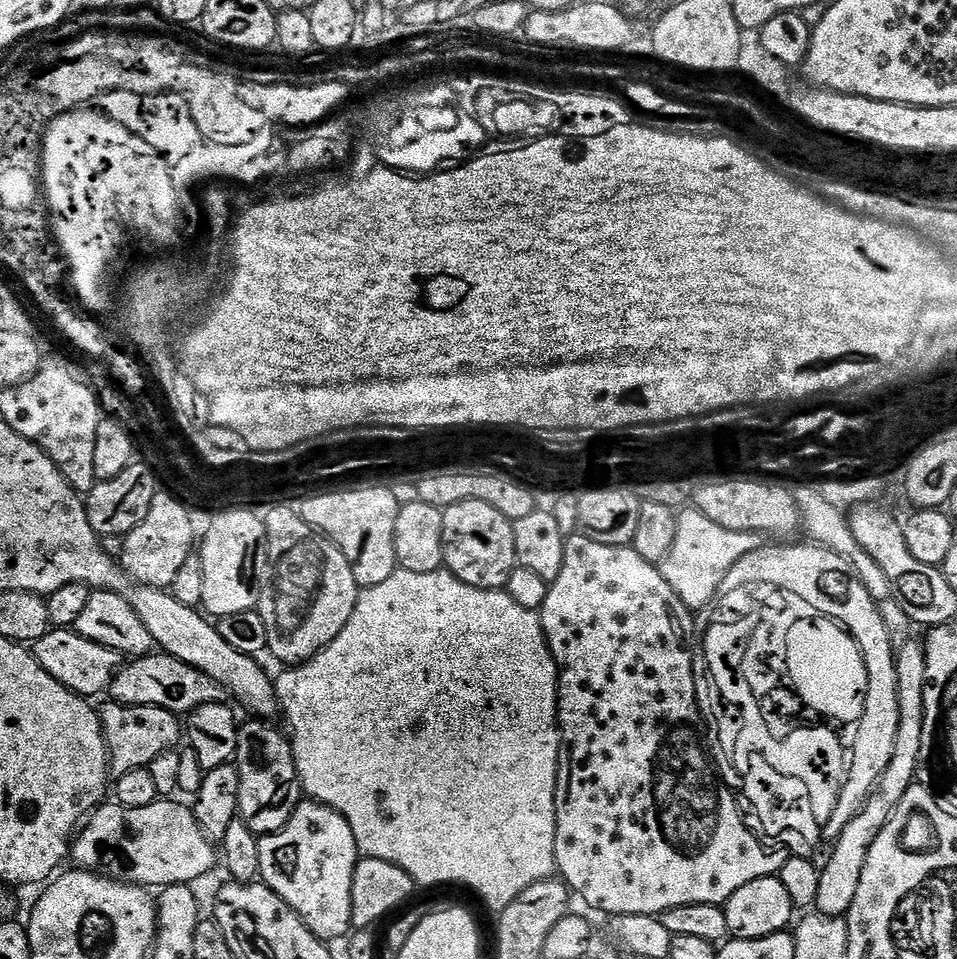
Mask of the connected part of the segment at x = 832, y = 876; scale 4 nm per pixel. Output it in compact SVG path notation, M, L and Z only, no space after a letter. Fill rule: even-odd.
M911 638L904 645L895 649L896 681L898 682L898 738L894 738L894 754L890 758L890 766L886 766L880 783L876 785L864 809L853 820L846 822L846 830L836 837L831 845L832 853L828 861L820 868L818 878L818 898L815 911L824 916L843 917L854 902L854 894L858 894L858 882L865 876L864 867L868 865L870 846L874 846L874 838L882 834L892 811L902 802L902 794L917 783L916 767L918 754L922 754L922 726L924 725L924 695L926 694L926 654L923 643Z

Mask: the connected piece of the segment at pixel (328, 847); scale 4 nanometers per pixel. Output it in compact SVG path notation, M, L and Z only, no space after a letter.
M301 799L282 830L259 837L259 879L322 941L341 940L353 931L352 891L354 870L362 858L350 822L325 804Z

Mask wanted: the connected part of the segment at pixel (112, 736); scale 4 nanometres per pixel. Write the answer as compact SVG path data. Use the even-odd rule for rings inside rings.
M108 702L105 708L99 709L100 725L104 731L104 740L108 744L108 766L113 777L126 774L132 768L147 768L158 754L171 752L177 747L176 743L182 740L182 720L179 715L165 708L154 706L138 706L137 708Z

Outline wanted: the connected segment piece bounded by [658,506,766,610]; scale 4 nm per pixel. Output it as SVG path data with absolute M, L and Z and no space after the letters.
M694 506L681 511L678 515L678 534L674 537L674 546L670 546L670 554L658 566L662 578L670 582L670 587L687 608L707 609L716 599L722 582L734 566L746 554L754 554L754 550L765 547L766 540L759 532L739 532L726 530L726 526L718 526L718 522L710 522L706 514L702 514Z

